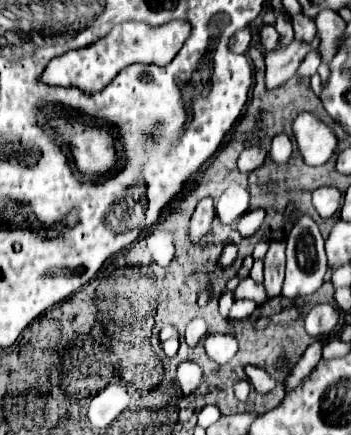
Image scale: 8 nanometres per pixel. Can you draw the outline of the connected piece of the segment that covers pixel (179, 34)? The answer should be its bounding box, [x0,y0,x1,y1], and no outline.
[39,20,189,94]

